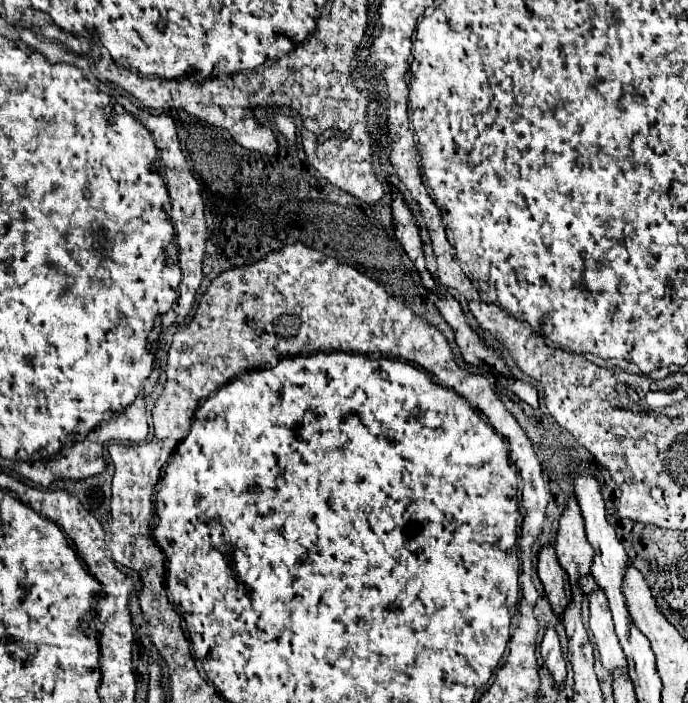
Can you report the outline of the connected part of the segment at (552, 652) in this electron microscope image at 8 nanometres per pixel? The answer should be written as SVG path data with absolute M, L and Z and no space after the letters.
M554 629L546 631L542 645L540 645L540 655L542 655L544 665L548 667L556 687L560 687L566 681L566 663L564 663L560 641L558 641L558 635L556 635Z

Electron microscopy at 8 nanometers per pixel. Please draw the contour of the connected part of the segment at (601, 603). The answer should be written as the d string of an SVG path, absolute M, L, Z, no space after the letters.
M602 589L588 595L590 599L590 629L594 633L594 643L600 653L600 663L608 673L626 673L626 657L614 633L612 613Z

